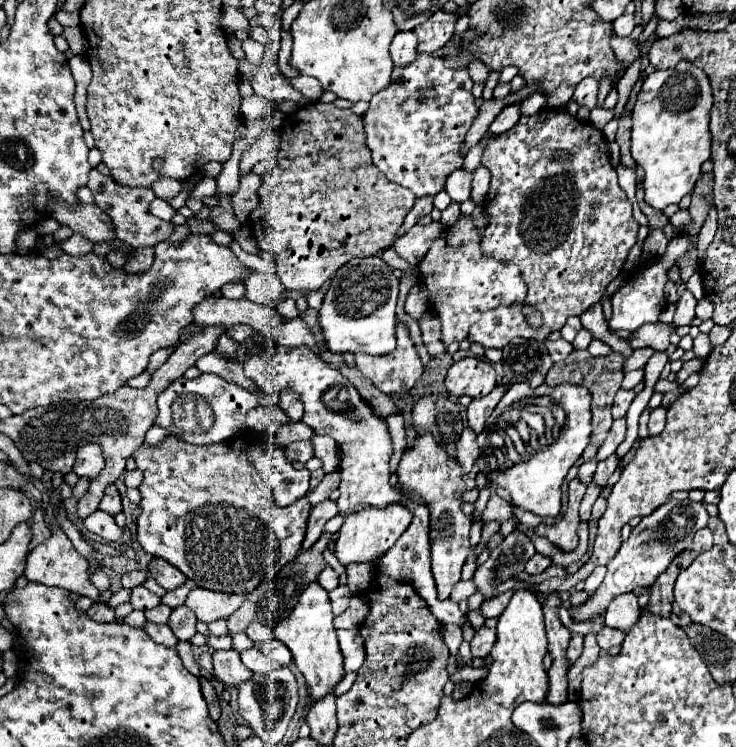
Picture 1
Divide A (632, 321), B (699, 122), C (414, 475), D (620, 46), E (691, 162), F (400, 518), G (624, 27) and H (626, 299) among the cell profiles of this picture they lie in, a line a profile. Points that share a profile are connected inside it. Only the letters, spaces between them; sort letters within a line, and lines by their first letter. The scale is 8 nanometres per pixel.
A H
B E
C
D
F
G

